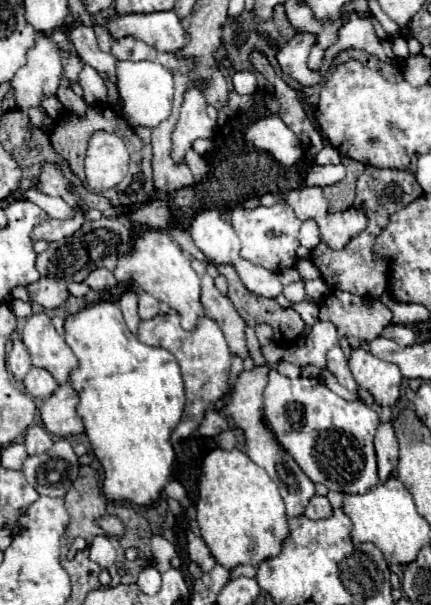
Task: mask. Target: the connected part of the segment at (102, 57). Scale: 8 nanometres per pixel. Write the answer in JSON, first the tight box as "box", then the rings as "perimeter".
{"box":[68,20,116,82],"perimeter":[[[74,20],[70,24],[68,36],[70,36],[70,40],[74,44],[74,50],[78,52],[78,56],[82,58],[84,64],[92,66],[98,72],[106,72],[108,78],[112,82],[116,82],[116,76],[112,72],[112,68],[116,68],[116,58],[112,54],[100,52],[98,44],[96,44],[96,34],[94,34],[92,26],[84,26],[82,22]]]}

